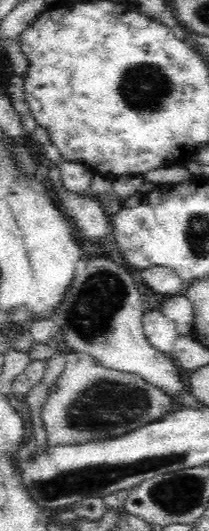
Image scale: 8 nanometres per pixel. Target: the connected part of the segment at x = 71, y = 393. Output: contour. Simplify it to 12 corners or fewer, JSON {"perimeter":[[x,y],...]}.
{"perimeter":[[82,352],[40,413],[49,446],[116,438],[173,411]]}

